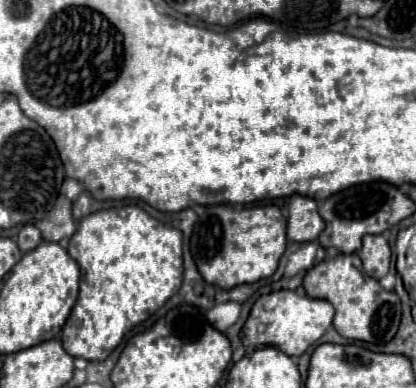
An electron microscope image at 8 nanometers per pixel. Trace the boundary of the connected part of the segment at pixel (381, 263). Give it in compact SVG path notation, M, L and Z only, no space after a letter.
M365 235L359 257L363 261L365 273L373 279L381 279L389 271L391 247L383 235Z

